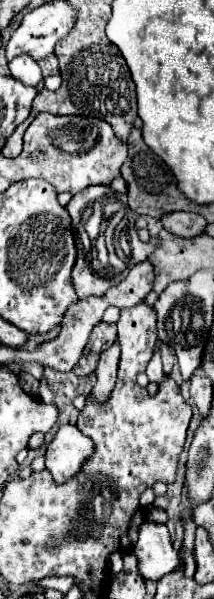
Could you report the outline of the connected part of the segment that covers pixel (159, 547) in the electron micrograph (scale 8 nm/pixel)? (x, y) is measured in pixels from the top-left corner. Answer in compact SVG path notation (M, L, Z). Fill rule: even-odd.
M150 520L140 526L132 554L138 560L138 572L144 580L158 582L164 574L178 570L182 564L178 552L172 548L168 528L164 524L152 524Z

